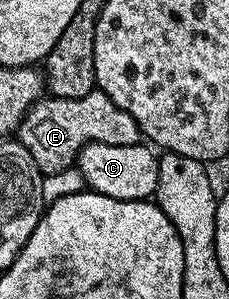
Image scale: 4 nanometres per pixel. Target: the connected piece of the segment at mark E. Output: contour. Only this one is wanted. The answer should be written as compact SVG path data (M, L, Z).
M96 90L85 94L80 100L77 98L57 98L56 96L36 100L34 106L25 114L23 121L19 123L17 140L21 146L25 146L29 150L33 162L39 167L43 176L52 176L72 167L76 163L79 151L87 144L133 146L140 143L141 133L137 122L133 122L133 118L129 118L129 114L125 114L125 110L121 110L104 92Z

